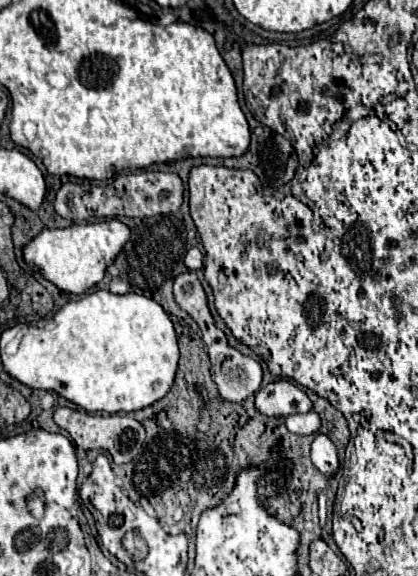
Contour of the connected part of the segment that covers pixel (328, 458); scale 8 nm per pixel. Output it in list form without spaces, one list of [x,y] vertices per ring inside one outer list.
[[[316,433],[316,439],[312,443],[312,463],[322,473],[336,473],[340,467],[336,447],[326,433]]]

